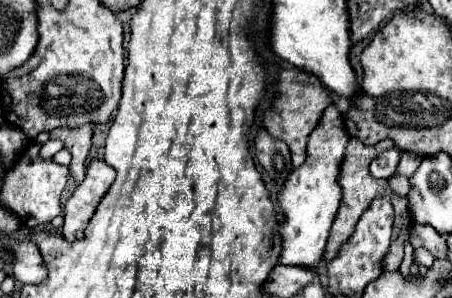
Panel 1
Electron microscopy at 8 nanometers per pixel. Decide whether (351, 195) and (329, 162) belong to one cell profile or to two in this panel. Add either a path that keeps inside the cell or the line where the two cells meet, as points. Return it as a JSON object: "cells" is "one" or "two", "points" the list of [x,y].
{"cells":"two","points":[[324,263],[325,246],[332,223],[335,221],[336,213],[340,208],[341,187],[337,176],[346,145],[351,138]]}

